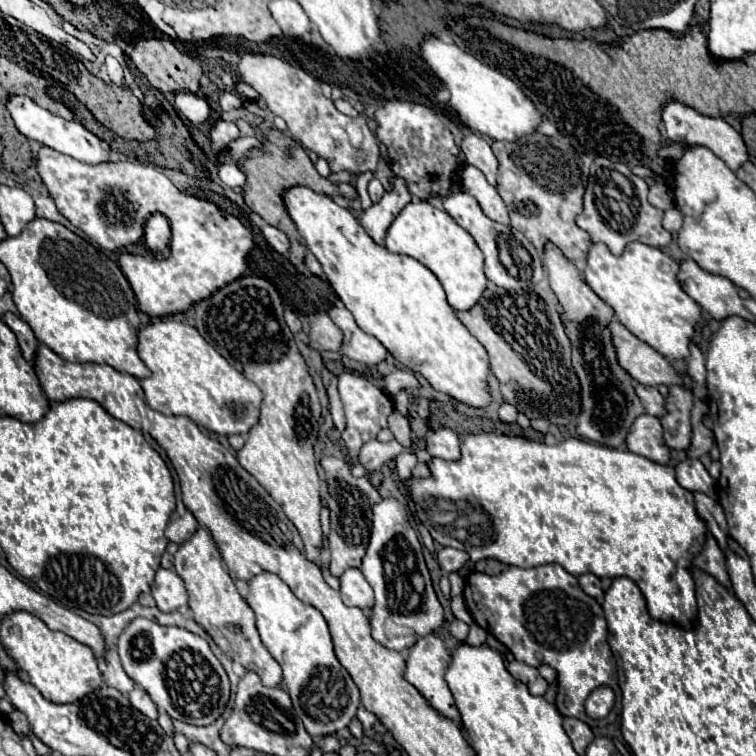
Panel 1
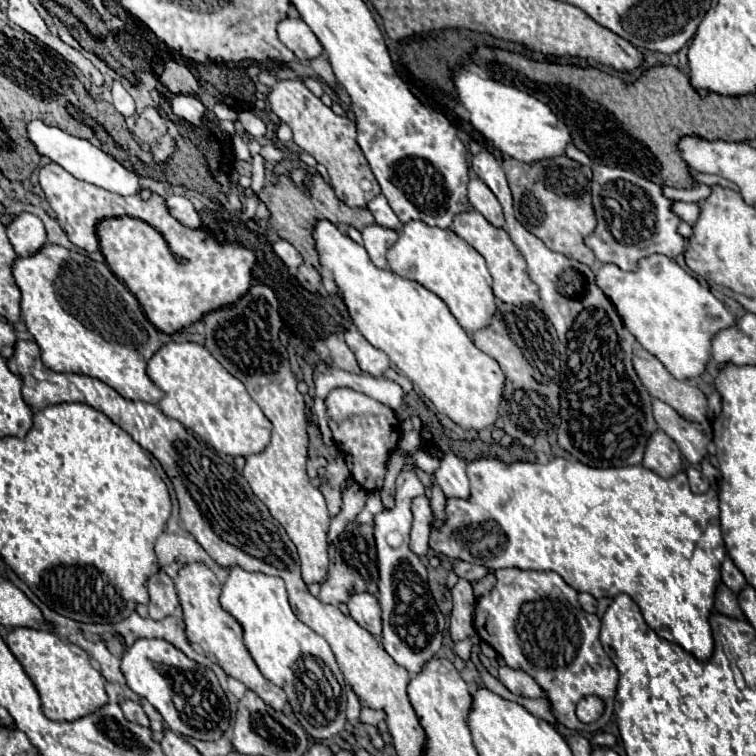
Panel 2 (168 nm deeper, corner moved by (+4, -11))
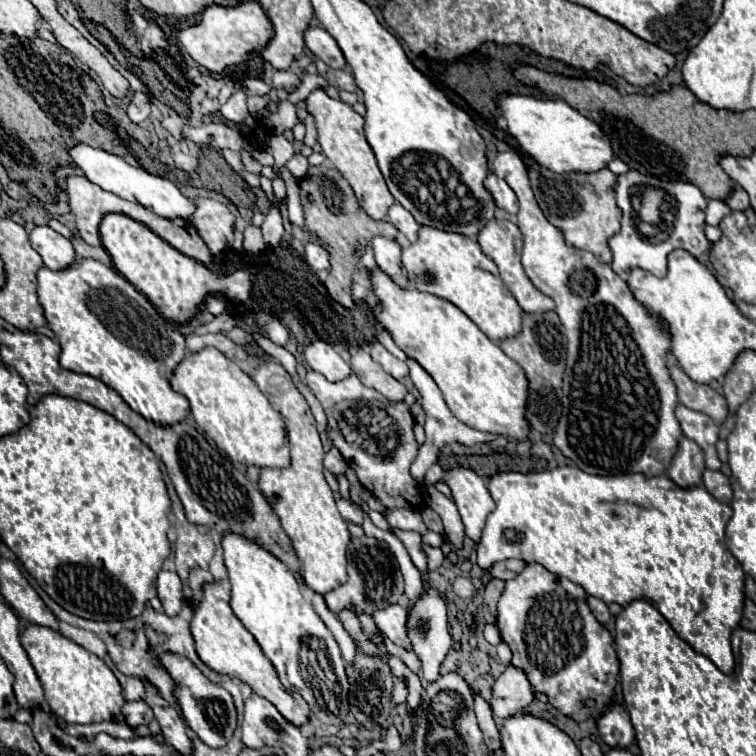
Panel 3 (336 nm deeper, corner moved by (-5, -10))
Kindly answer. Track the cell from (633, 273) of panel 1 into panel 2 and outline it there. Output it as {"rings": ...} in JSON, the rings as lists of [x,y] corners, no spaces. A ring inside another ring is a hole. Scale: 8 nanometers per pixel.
{"rings":[[[652,255],[638,265],[640,269],[630,273],[616,265],[602,265],[596,275],[598,287],[614,303],[638,343],[676,379],[686,381],[700,377],[706,371],[714,335],[736,325],[736,317],[708,287],[702,287],[696,277],[686,273],[670,257]]]}

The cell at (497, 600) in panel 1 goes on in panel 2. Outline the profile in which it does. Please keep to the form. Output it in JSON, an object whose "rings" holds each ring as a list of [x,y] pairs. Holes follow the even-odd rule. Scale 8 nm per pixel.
{"rings":[[[516,568],[498,569],[496,587],[492,589],[492,595],[480,597],[476,601],[476,615],[474,615],[474,627],[488,645],[496,649],[512,669],[522,669],[528,673],[550,697],[552,713],[558,723],[562,723],[568,729],[580,729],[594,733],[600,729],[612,715],[612,705],[616,697],[616,683],[618,683],[618,669],[610,661],[610,657],[604,653],[600,645],[600,619],[596,615],[586,613],[578,603],[578,591],[572,589],[558,573],[554,571],[520,570]],[[586,695],[598,695],[604,705],[604,717],[602,723],[596,725],[584,725],[576,717],[576,703]]]}

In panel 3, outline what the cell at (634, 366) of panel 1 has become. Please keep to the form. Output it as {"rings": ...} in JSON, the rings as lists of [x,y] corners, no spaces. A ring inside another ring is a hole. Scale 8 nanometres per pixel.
{"rings":[[[669,364],[671,380],[677,388],[679,402],[691,410],[701,410],[703,414],[711,416],[719,426],[727,418],[727,402],[721,394],[717,394],[711,386],[693,382],[677,364]]]}

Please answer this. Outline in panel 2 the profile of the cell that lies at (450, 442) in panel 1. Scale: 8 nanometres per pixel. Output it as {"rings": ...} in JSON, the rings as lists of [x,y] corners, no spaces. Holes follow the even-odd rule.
{"rings":[[[446,453],[440,461],[438,471],[434,473],[436,483],[444,491],[448,499],[468,499],[470,497],[470,485],[466,477],[466,461],[458,459],[454,453]]]}

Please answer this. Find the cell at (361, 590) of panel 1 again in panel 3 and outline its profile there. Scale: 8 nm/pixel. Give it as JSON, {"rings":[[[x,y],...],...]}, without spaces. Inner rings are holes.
{"rings":[[[389,604],[381,610],[373,612],[373,620],[377,624],[377,628],[389,638],[393,640],[397,646],[409,648],[407,646],[407,634],[403,630],[405,622],[407,622],[407,610],[401,608],[399,604]]]}

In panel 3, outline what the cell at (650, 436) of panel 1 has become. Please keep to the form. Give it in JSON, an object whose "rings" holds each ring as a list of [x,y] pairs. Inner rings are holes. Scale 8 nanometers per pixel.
{"rings":[[[681,436],[677,452],[667,468],[667,476],[677,484],[677,486],[699,486],[701,484],[701,474],[705,470],[705,462],[703,462],[703,452],[699,450],[699,446]]]}

